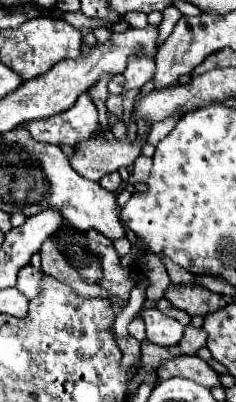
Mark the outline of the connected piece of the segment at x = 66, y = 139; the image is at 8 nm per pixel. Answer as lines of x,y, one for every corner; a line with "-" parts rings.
83,94
67,112
61,112
59,116
47,120
35,120
25,126
39,142
55,146
75,146
77,142
89,140
97,134
99,110
95,108
89,94

